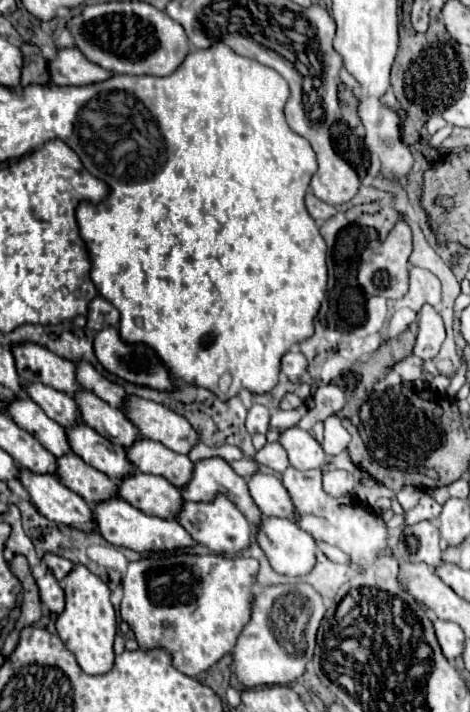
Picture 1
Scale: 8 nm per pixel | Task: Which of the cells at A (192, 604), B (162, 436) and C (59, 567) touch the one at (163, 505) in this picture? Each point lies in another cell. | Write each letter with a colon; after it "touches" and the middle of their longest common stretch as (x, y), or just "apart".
A: apart
B: apart
C: apart

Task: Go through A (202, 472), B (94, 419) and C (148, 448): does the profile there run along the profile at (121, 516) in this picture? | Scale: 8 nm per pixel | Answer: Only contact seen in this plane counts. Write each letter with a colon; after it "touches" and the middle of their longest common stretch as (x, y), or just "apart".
A: apart
B: apart
C: apart

